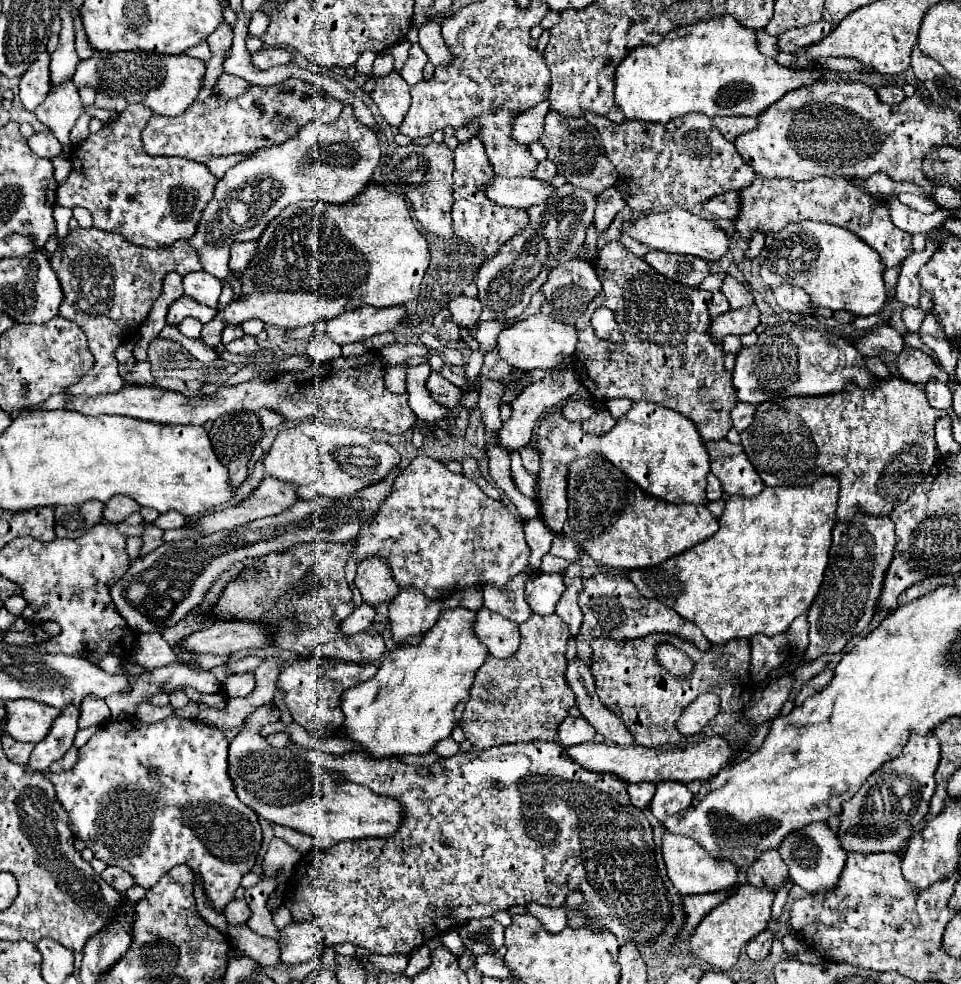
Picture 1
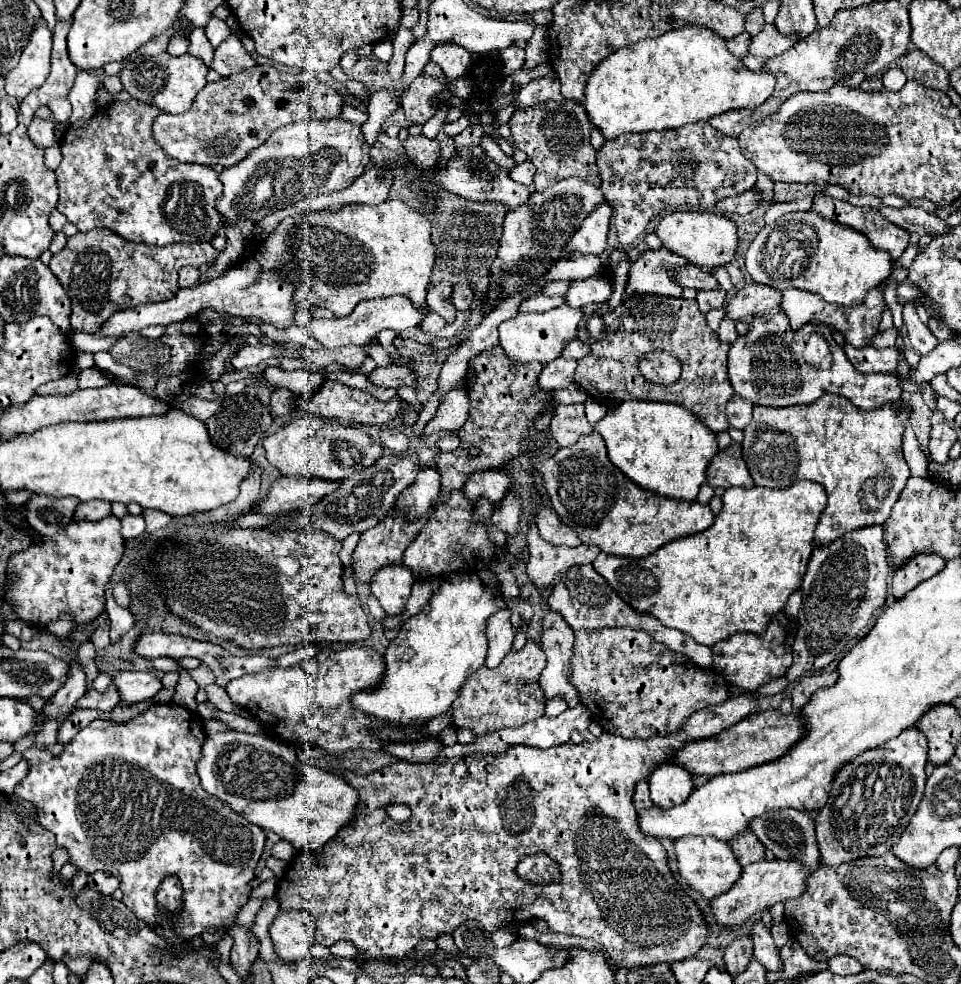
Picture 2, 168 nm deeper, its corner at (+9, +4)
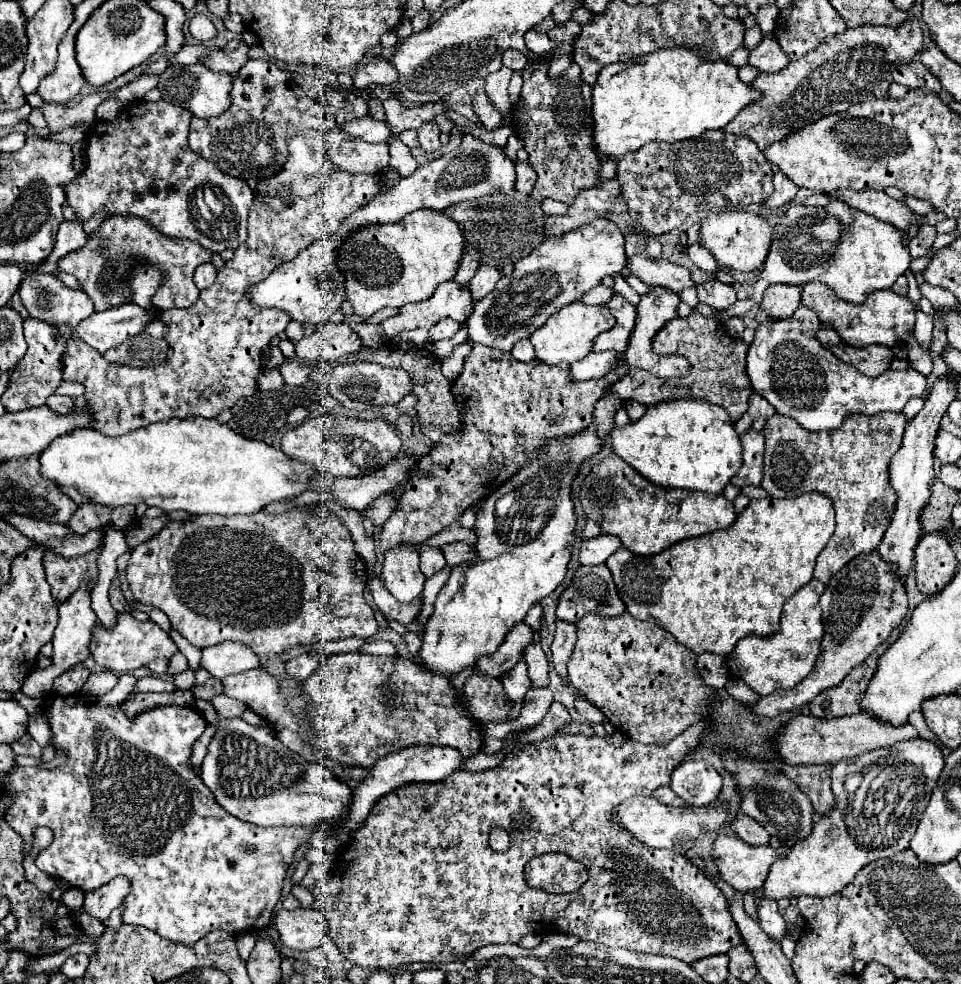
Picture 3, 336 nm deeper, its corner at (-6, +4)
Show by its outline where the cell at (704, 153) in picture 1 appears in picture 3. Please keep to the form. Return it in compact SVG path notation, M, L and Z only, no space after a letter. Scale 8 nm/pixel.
M724 130L704 132L704 136L696 140L680 140L676 144L648 142L638 152L628 152L628 156L618 160L616 180L620 182L622 198L628 204L628 214L642 228L644 236L660 236L676 230L694 212L724 212L760 204L774 188L770 162L764 158L760 148L748 140L748 136L732 136Z

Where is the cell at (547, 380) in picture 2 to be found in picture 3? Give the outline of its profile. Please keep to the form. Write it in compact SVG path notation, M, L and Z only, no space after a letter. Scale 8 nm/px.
M590 352L584 360L570 364L570 380L582 382L590 378L602 378L616 366L616 352Z

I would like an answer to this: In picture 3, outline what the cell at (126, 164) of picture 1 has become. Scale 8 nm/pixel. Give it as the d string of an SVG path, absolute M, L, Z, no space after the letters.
M138 102L124 108L114 120L94 122L86 130L86 168L68 184L64 192L68 206L74 210L80 222L90 220L98 212L110 216L138 216L144 218L150 226L174 240L194 240L200 246L222 252L226 248L238 248L246 242L246 218L254 202L250 186L234 176L228 176L216 168L216 164L196 156L188 148L188 124L192 112L186 108L158 102Z

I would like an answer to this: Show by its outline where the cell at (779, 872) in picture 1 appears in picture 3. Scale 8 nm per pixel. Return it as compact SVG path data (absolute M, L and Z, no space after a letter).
M750 816L734 818L730 822L730 828L738 838L742 838L750 846L766 846L766 844L770 844L770 834L756 820L752 820Z

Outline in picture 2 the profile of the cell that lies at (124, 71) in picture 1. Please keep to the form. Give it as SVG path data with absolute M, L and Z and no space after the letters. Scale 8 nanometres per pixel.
M165 52L157 58L139 58L131 64L127 64L127 68L121 72L119 78L121 78L125 90L133 98L137 98L145 104L153 104L153 106L161 108L163 112L181 114L191 108L197 92L207 84L207 72L209 72L209 68L199 58L193 58L189 54L175 58Z

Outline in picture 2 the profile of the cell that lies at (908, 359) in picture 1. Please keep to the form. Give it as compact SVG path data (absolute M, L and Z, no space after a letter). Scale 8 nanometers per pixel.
M845 344L843 350L845 350L845 356L849 358L849 362L857 368L857 372L863 372L863 374L869 374L869 372L887 372L887 374L897 372L897 360L899 360L899 356L903 356L903 354L899 354L899 350L895 346L893 348L873 348L873 346L853 348L853 346Z

